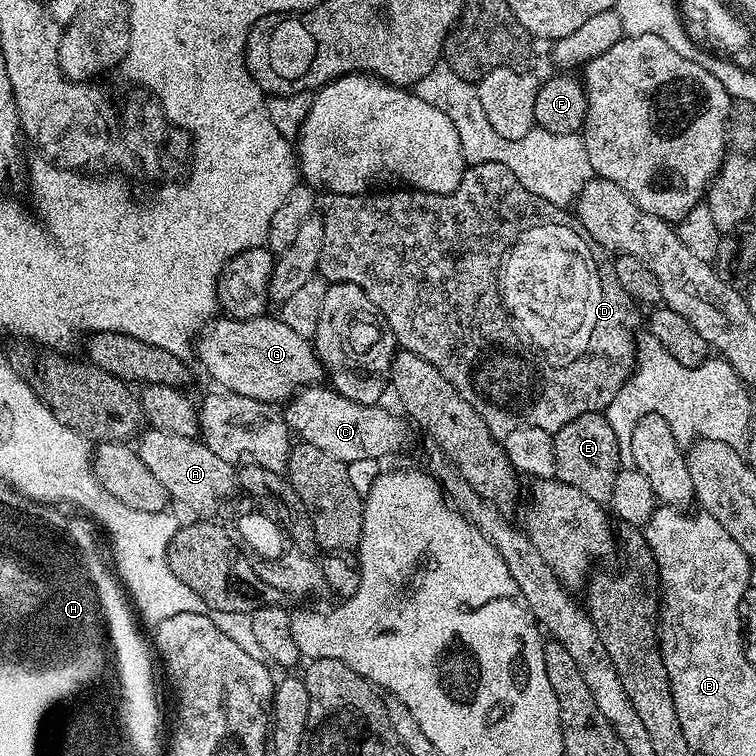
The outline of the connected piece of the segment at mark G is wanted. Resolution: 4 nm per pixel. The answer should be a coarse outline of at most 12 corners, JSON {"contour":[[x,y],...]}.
{"contour":[[275,315],[213,319],[195,359],[276,406],[321,379],[313,341]]}

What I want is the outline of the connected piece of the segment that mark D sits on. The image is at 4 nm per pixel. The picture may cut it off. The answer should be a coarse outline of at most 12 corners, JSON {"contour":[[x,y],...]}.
{"contour":[[506,166],[335,197],[348,280],[497,438],[607,410],[641,309]]}

